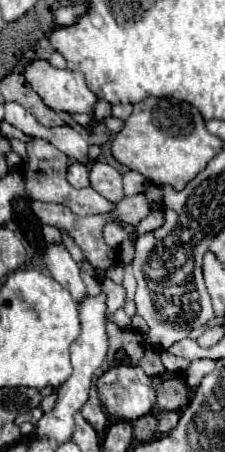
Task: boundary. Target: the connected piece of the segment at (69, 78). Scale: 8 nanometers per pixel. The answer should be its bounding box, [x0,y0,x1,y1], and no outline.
[26,60,98,114]

